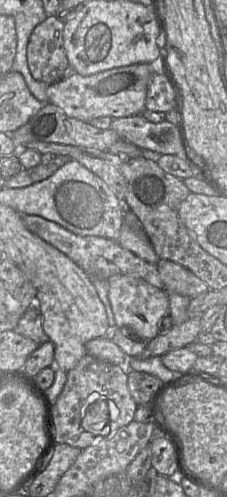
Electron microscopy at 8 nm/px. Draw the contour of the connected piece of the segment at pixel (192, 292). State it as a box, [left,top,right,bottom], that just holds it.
[157,259,210,299]

